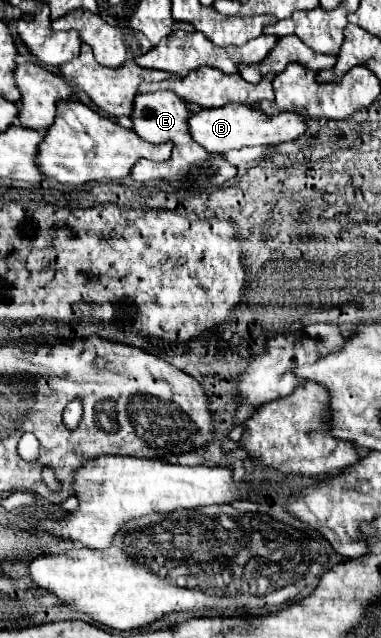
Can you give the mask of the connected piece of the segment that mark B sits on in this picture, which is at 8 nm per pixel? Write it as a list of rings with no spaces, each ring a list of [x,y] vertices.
[[[225,104],[225,108],[203,108],[193,112],[187,120],[189,132],[197,144],[201,144],[209,154],[225,154],[233,148],[243,146],[273,146],[279,142],[289,142],[301,136],[307,126],[305,118],[293,112],[281,112],[267,116],[261,110],[245,104]]]

